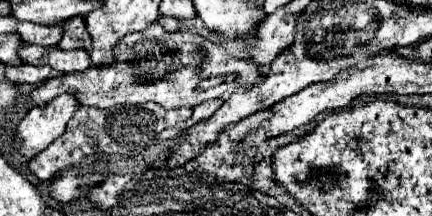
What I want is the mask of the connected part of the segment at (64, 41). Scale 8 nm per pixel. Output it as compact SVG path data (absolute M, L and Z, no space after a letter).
M75 17L69 21L63 21L63 37L57 45L59 49L85 49L89 45L89 33L85 31L83 17Z

